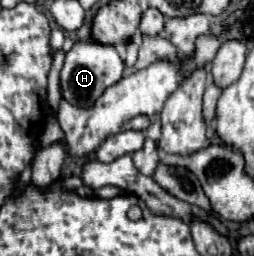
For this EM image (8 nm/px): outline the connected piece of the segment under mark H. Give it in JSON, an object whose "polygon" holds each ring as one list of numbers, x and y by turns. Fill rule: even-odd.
{"polygon":[[94,38,74,42,72,50,66,54,64,68,62,68,62,96,66,102,88,108,96,102,96,98,112,84,122,78,124,62,110,44,98,44]]}

